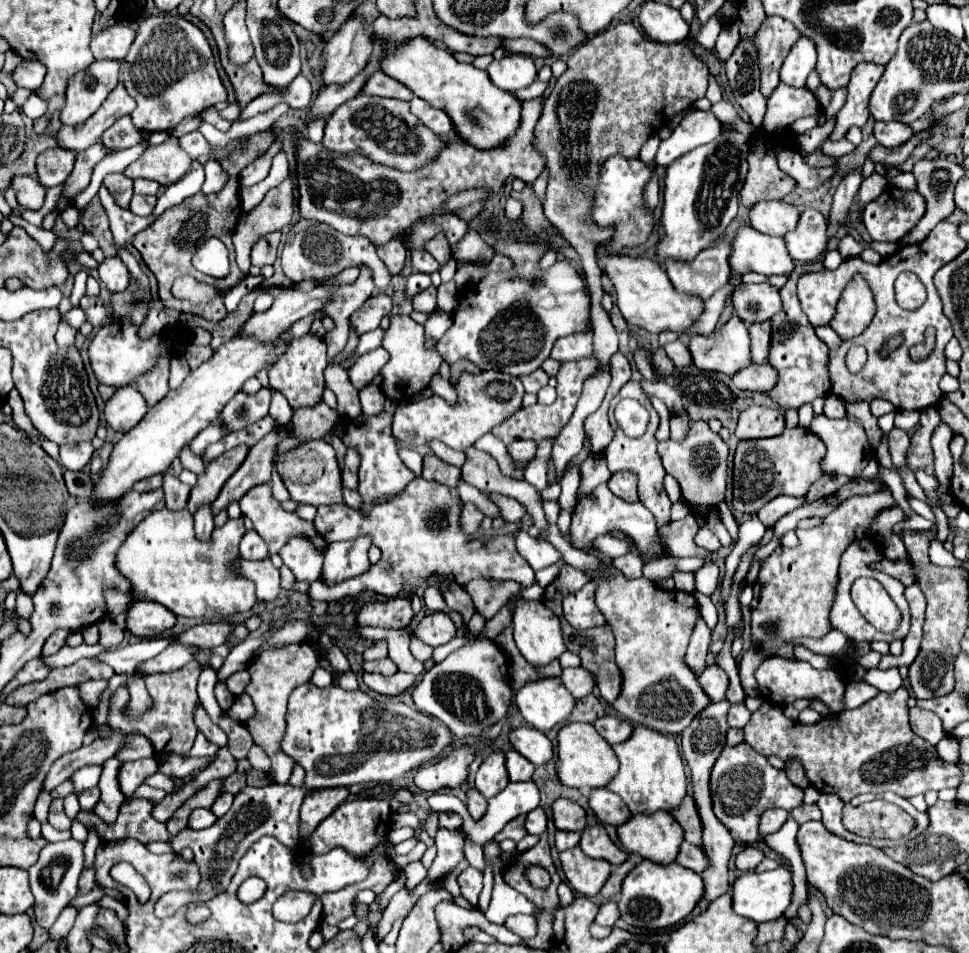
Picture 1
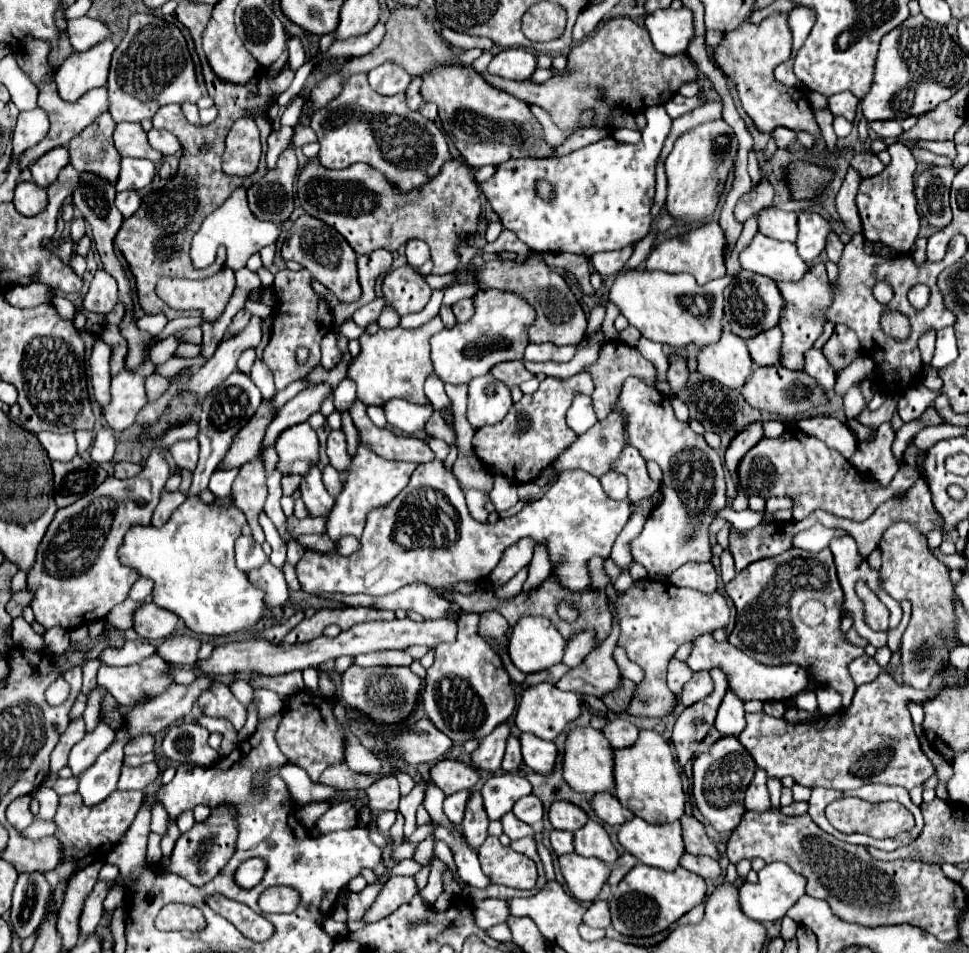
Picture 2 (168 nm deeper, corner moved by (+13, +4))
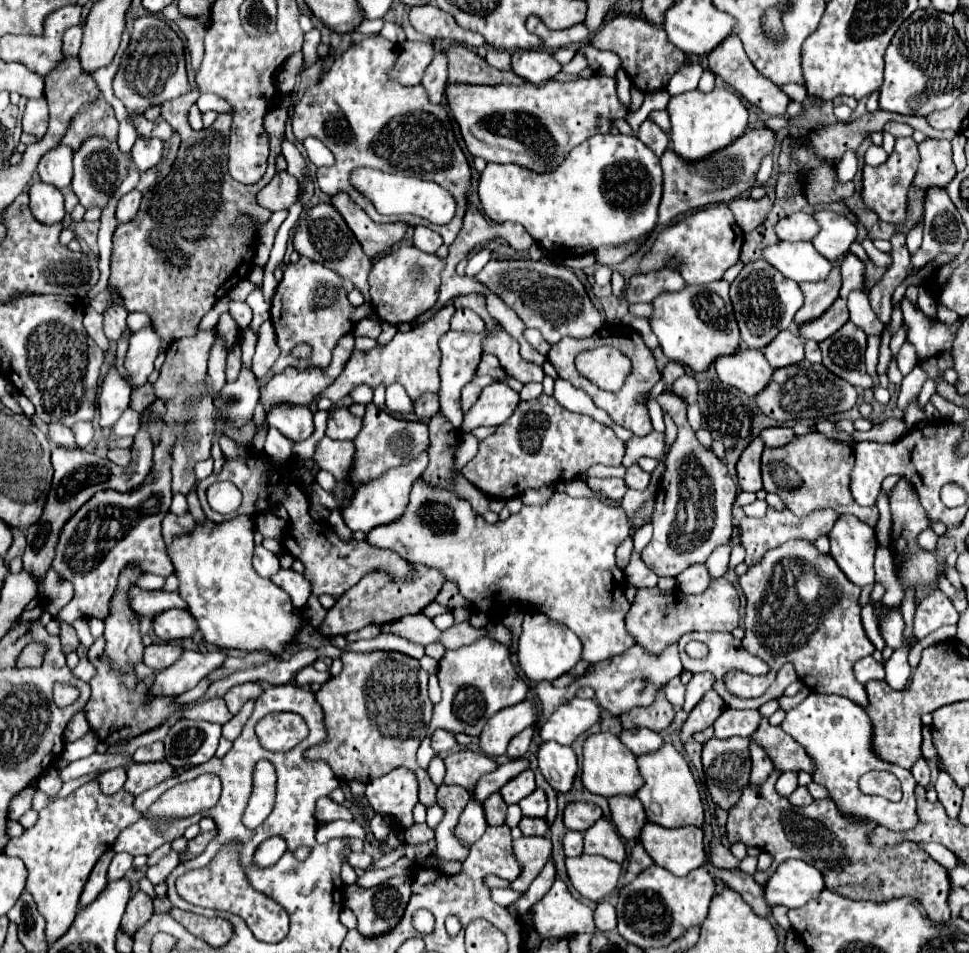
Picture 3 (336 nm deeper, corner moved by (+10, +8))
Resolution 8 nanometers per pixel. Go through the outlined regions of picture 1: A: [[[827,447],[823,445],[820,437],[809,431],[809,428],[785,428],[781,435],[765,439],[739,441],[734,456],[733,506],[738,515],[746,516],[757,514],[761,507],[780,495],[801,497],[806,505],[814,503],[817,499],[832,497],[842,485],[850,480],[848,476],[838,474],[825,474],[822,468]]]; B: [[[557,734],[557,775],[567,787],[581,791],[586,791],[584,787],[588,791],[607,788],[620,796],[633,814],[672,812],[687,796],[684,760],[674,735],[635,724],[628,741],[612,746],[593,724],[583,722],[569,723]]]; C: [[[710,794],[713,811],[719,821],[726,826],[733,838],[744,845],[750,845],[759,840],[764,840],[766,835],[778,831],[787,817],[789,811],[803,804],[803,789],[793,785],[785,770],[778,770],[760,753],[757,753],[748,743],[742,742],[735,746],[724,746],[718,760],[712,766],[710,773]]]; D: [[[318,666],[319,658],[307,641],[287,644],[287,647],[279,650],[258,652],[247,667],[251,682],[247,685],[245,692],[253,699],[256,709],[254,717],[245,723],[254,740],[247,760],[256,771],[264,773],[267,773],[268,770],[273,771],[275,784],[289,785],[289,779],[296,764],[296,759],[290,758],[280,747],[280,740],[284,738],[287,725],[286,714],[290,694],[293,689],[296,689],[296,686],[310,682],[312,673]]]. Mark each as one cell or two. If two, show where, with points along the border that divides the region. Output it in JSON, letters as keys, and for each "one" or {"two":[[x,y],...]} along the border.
{"A":{"two":[[825,474],[807,489],[803,497]]},"B":{"two":[[613,746],[613,751],[618,759],[618,770],[609,781],[607,787]]},"C":{"two":[[788,811],[784,807],[768,808],[759,818],[759,838]]},"D":{"two":[[254,744],[256,743],[267,755],[270,760],[271,769]]}}

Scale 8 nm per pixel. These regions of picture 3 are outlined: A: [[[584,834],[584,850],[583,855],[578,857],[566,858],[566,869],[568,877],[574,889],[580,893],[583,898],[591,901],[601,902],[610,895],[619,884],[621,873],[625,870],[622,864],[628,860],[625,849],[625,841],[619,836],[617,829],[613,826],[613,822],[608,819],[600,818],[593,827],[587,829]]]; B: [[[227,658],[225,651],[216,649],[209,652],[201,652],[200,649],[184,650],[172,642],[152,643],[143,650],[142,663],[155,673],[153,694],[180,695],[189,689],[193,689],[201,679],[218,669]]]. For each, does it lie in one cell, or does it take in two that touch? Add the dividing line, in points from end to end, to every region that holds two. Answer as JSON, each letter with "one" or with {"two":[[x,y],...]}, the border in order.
{"A":{"two":[[583,854],[606,856],[621,865]]},"B":{"two":[[183,649],[176,660],[155,673]]}}

